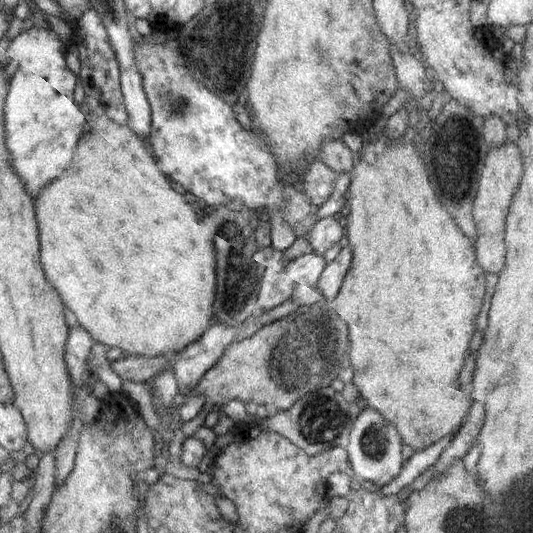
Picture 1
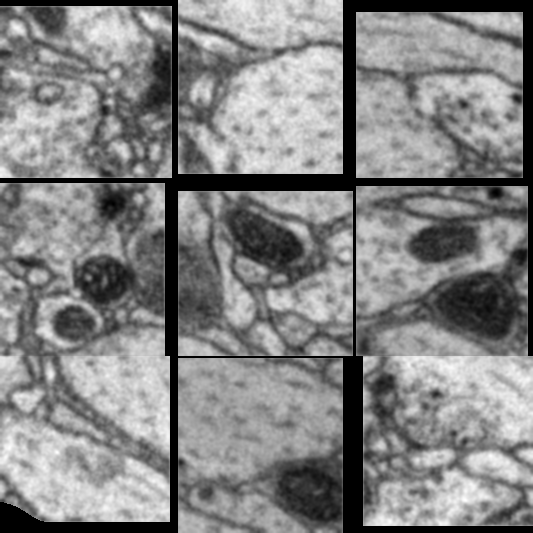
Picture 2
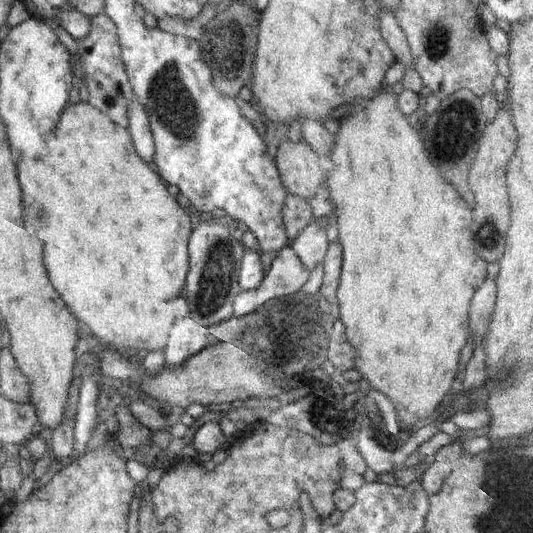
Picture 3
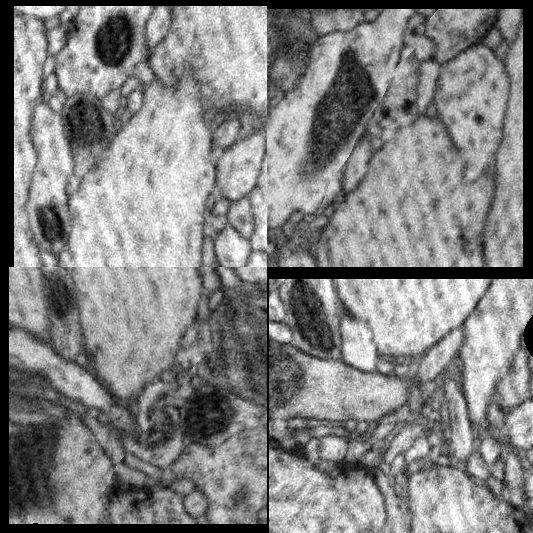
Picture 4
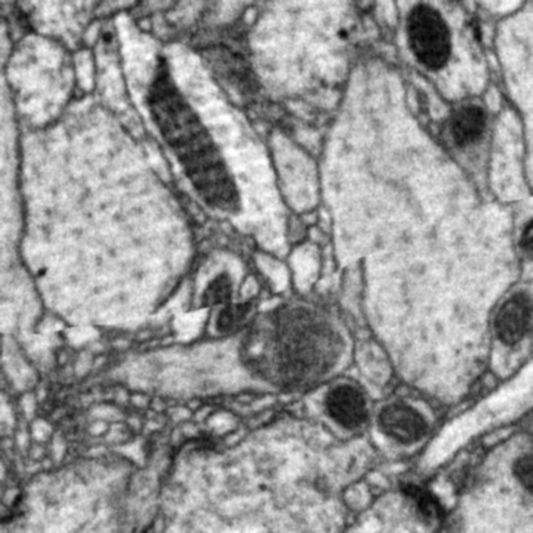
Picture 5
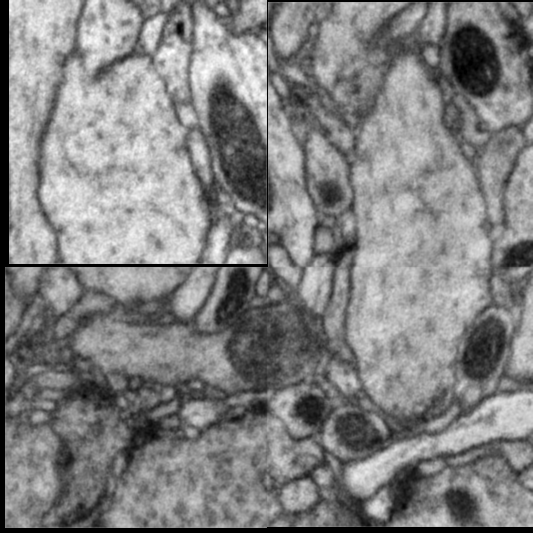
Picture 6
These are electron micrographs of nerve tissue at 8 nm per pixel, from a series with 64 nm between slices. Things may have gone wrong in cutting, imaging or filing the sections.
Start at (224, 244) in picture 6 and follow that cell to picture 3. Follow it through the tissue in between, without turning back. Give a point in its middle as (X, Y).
(192, 332)

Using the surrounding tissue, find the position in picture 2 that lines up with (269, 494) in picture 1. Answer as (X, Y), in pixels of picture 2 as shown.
(47, 209)

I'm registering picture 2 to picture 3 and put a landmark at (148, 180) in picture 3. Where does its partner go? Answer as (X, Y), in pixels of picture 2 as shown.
(368, 194)

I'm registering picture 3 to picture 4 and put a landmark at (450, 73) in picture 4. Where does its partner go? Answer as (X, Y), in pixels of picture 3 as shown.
(60, 49)

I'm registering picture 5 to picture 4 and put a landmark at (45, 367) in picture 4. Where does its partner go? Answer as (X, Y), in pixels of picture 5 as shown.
(527, 392)

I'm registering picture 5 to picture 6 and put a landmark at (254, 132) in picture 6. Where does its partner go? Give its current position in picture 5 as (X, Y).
(210, 141)

